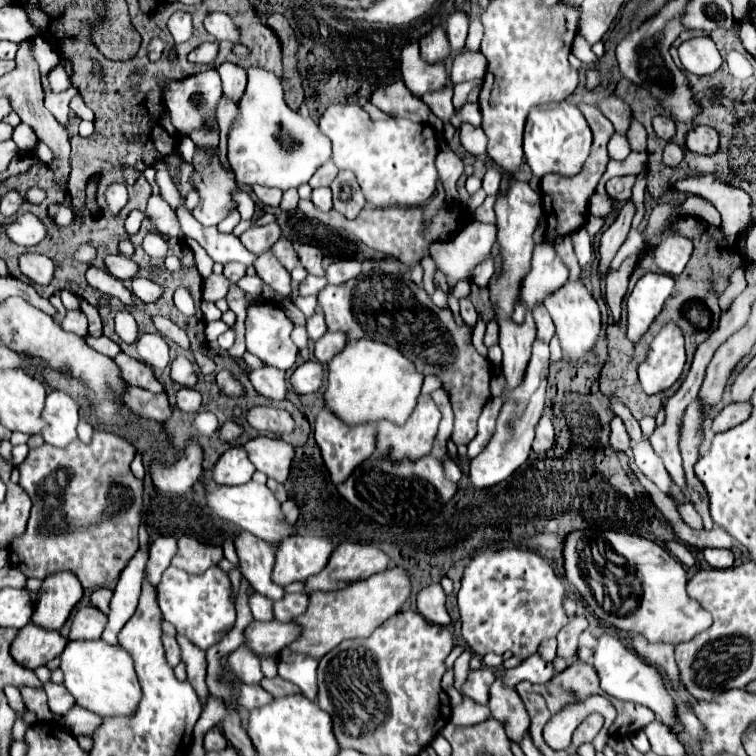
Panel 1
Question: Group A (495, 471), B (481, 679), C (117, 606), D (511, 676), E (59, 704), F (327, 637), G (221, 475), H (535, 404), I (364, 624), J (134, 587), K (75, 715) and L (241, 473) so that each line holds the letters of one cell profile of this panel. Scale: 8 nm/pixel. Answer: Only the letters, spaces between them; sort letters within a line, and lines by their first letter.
A H
B
C J
D
E
F I
G L
K

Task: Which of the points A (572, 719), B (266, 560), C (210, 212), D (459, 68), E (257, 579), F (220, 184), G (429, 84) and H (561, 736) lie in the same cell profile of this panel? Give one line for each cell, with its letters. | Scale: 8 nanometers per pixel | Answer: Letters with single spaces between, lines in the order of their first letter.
A H
B E
C F
D
G

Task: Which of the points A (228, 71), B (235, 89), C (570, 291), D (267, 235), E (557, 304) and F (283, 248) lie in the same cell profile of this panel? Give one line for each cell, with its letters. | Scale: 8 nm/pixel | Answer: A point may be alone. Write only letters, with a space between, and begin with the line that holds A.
A B
C E
D
F

